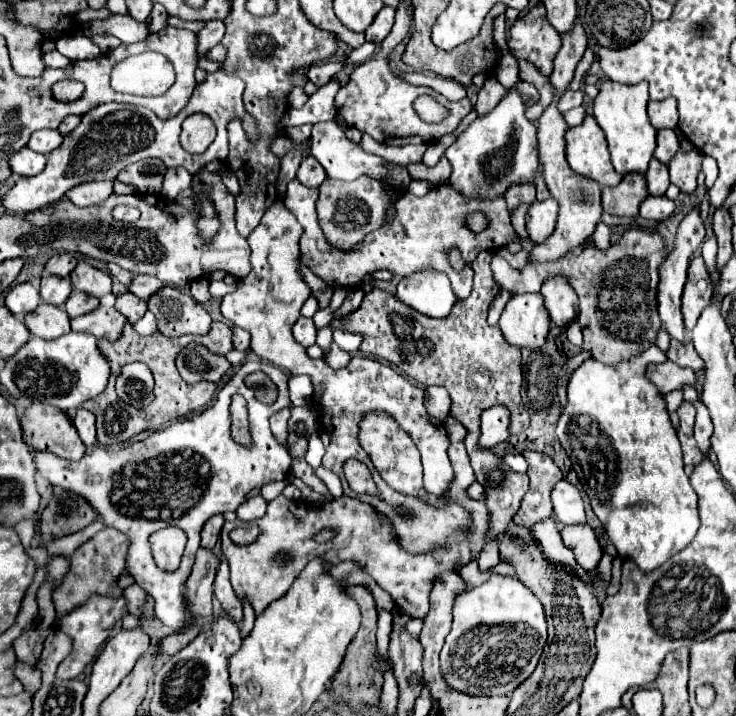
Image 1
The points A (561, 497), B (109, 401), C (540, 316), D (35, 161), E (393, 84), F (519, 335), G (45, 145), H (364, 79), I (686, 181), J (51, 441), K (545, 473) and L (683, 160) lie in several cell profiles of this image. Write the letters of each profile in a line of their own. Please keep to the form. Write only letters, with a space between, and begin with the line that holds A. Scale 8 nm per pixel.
A
B
C F
D
E H
G
I L
J
K

